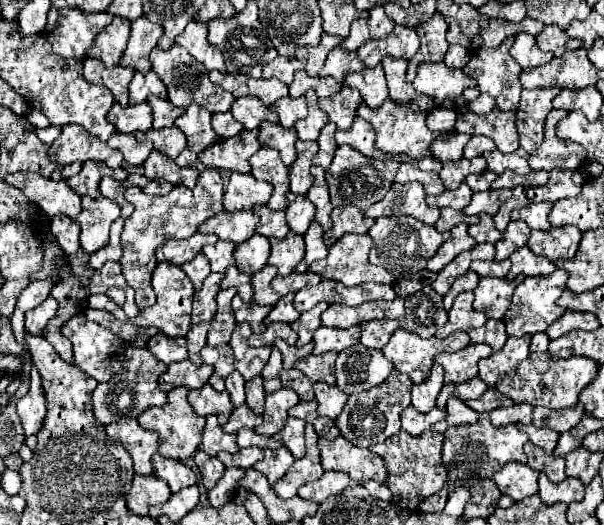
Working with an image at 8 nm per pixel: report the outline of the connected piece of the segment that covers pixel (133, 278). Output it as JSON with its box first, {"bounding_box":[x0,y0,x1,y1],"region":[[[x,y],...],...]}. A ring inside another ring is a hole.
{"bounding_box":[120,169,224,309],"region":[[[206,169],[200,173],[198,183],[194,189],[188,189],[184,185],[176,185],[170,195],[164,197],[148,197],[138,187],[126,189],[126,199],[134,205],[134,215],[126,219],[124,231],[122,231],[122,249],[124,255],[120,259],[122,273],[126,277],[126,283],[136,293],[136,305],[140,309],[146,309],[154,305],[156,295],[150,285],[150,275],[154,273],[158,261],[154,257],[154,251],[166,243],[168,239],[188,239],[196,233],[196,229],[208,221],[210,217],[224,211],[222,197],[224,197],[224,185],[220,179],[220,173],[216,169]]]}

